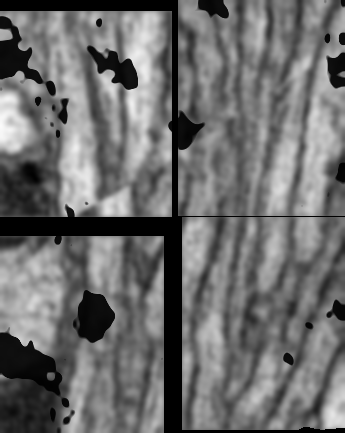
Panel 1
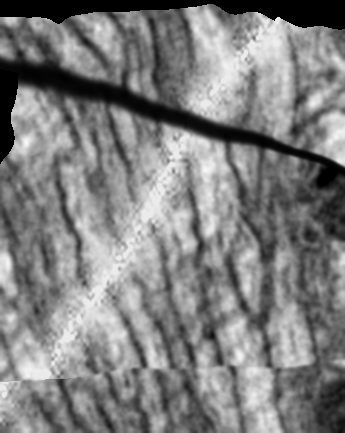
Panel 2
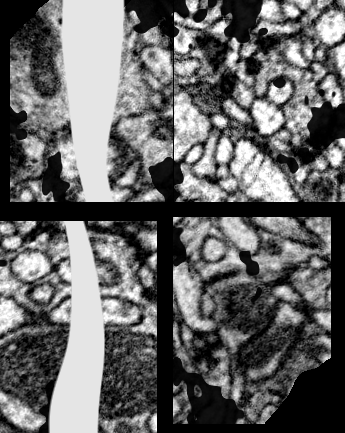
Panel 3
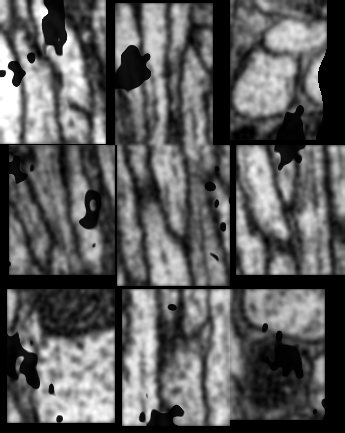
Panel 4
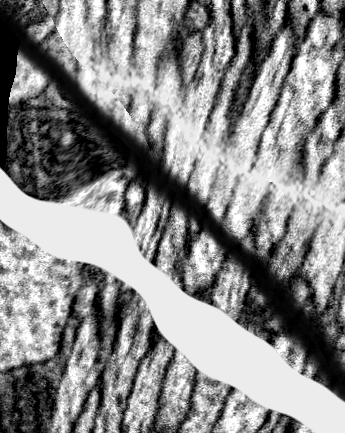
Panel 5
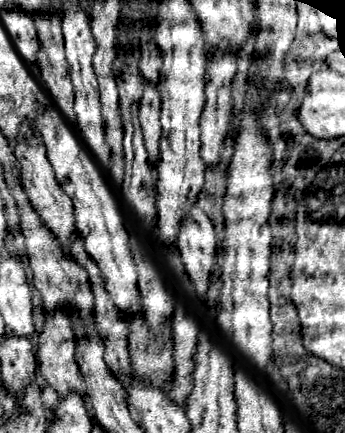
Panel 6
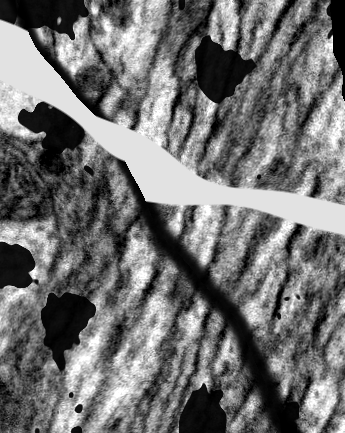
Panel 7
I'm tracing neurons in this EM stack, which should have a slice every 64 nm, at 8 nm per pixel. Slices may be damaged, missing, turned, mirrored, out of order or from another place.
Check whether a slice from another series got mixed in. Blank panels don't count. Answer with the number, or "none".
3

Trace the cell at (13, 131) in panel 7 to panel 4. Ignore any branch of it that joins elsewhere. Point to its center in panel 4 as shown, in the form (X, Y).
(265, 86)

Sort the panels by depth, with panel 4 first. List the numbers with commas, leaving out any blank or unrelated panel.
4, 5, 1, 6, 2, 7

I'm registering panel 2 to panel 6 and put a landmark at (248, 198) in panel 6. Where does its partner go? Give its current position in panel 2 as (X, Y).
(277, 210)

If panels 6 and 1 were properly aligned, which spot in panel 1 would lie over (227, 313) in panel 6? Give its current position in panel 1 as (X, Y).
(121, 305)

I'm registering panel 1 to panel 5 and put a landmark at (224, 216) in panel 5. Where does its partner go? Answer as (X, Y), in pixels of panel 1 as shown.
(266, 187)

